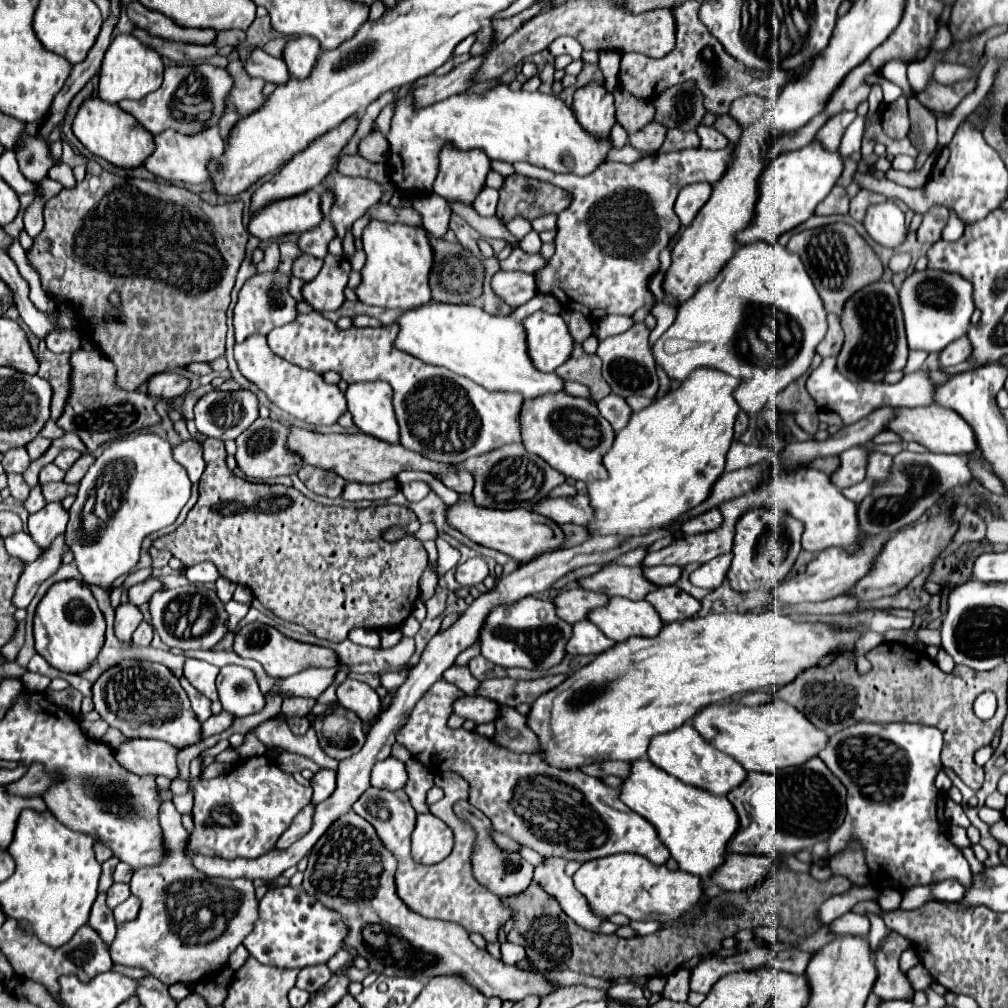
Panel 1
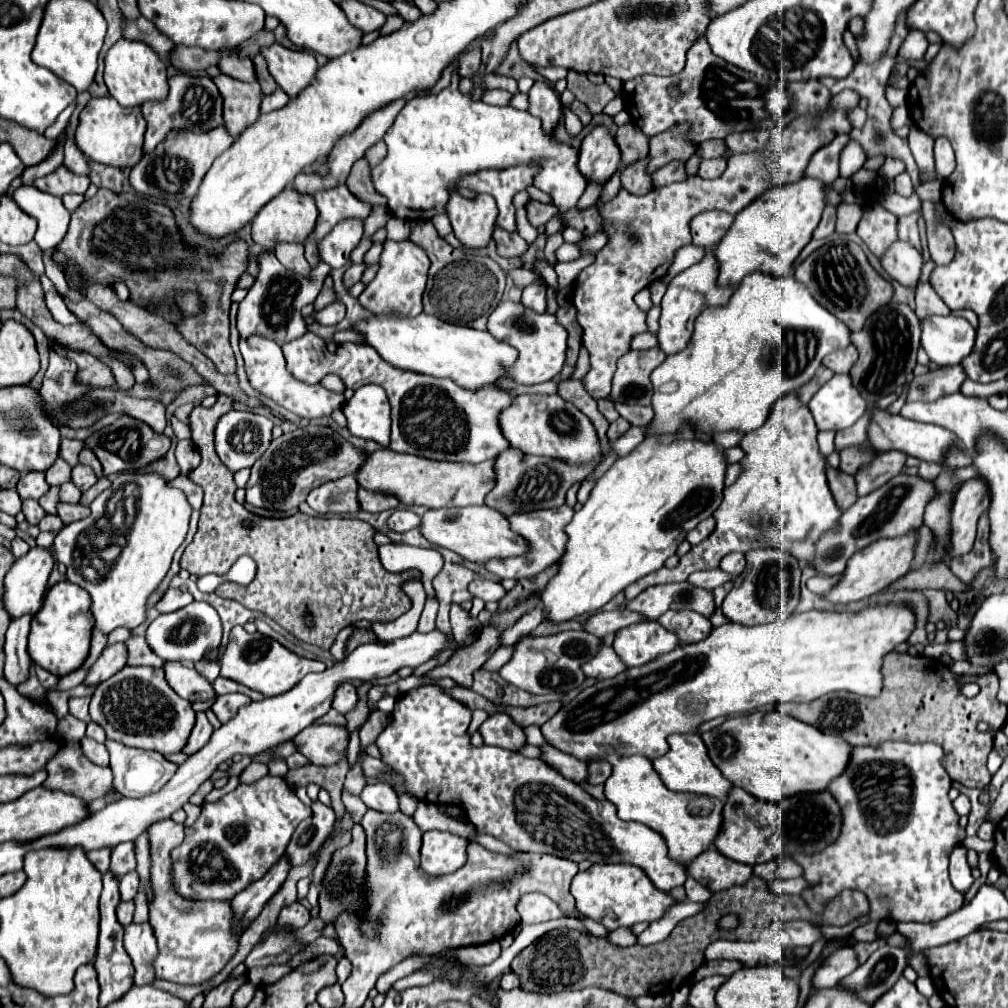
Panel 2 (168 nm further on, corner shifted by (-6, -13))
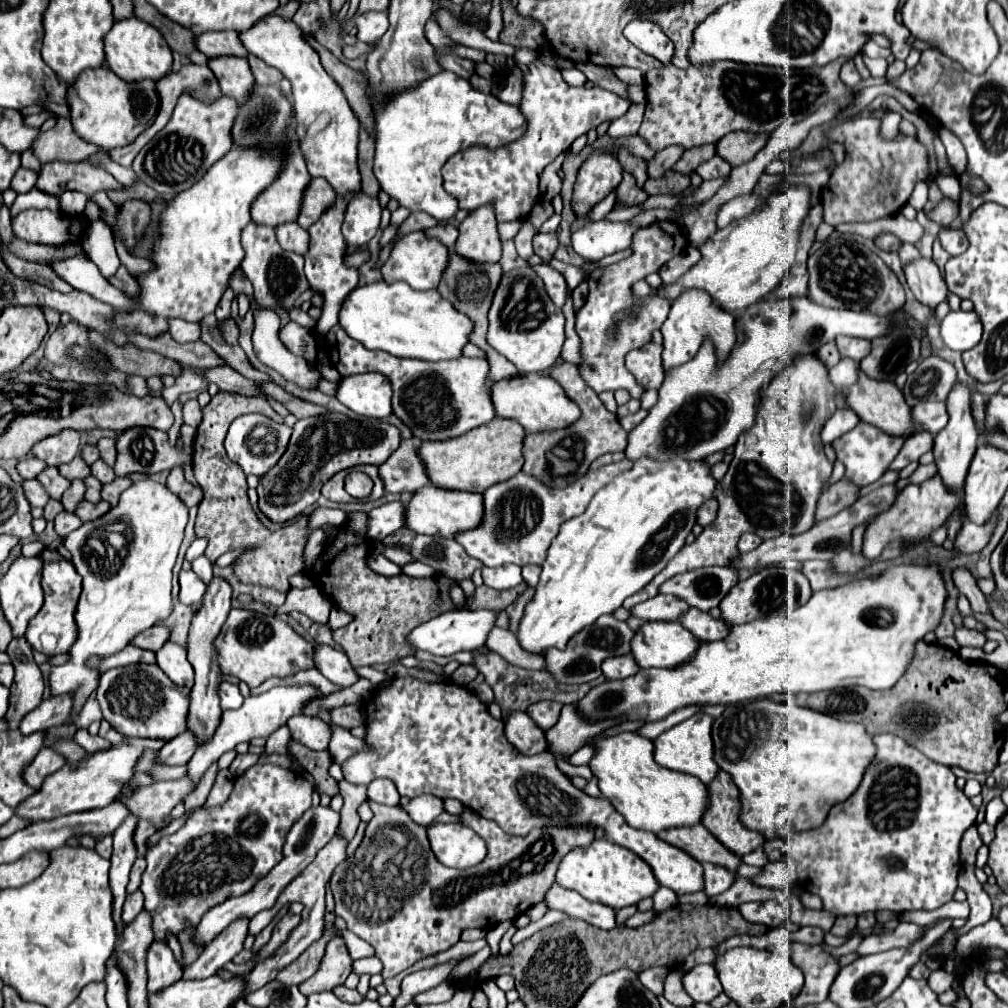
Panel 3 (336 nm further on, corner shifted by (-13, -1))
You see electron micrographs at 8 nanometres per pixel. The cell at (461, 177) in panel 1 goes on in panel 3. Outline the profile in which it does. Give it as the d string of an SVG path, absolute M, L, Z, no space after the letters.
M491 207L473 211L459 225L459 239L455 253L471 263L497 263L501 259L501 239L497 233L497 221Z

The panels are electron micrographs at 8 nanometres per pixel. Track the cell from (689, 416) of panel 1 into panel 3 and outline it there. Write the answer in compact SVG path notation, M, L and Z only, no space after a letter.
M643 457L643 461L637 461L631 471L619 473L619 477L615 477L615 481L611 481L609 485L605 485L603 491L599 491L599 493L591 499L591 503L589 503L589 507L587 507L585 513L581 513L579 517L569 519L569 521L565 521L565 523L561 525L561 531L559 531L559 535L555 537L555 541L551 543L549 553L547 553L547 559L543 561L543 571L541 571L539 583L537 583L537 587L535 587L535 595L533 595L533 599L527 603L527 607L525 607L525 611L523 611L523 617L521 617L521 621L519 621L519 627L517 627L517 631L515 631L515 637L517 637L519 645L521 645L525 651L533 653L533 655L543 655L543 653L545 653L547 649L551 649L551 647L565 649L565 645L569 643L569 639L571 639L575 633L579 633L579 631L585 629L587 625L593 625L601 615L613 615L613 613L623 605L623 601L625 601L627 597L631 597L633 593L639 593L645 585L649 585L651 579L679 553L679 549L685 545L685 537L691 533L691 527L693 527L693 523L695 523L695 513L697 513L699 505L701 505L703 501L707 501L709 497L713 497L715 485L717 485L717 481L711 477L709 467L703 465L701 461L663 461L663 463L661 463L661 461L647 461L647 459Z

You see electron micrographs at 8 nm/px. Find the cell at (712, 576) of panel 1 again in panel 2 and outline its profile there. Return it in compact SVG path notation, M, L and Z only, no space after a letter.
M732 553L732 555L728 555L728 557L724 557L720 561L720 569L730 573L730 575L734 575L734 577L740 575L744 571L744 567L746 567L746 559L740 553Z

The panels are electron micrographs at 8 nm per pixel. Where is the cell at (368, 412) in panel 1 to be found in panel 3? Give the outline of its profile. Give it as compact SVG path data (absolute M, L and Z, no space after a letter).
M381 373L341 377L335 397L357 415L373 419L391 415L391 383Z

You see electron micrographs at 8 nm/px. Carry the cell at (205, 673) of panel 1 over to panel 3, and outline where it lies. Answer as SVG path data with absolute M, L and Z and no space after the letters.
M165 641L163 649L159 649L155 653L155 663L161 667L161 671L175 683L175 685L183 685L183 687L191 687L193 685L193 667L187 661L187 651L185 647L173 643L173 641Z

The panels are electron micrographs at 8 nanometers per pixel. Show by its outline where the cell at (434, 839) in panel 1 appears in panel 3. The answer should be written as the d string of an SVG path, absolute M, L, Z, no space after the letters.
M439 823L429 831L429 841L435 857L453 869L469 869L479 865L487 857L485 841L459 823Z

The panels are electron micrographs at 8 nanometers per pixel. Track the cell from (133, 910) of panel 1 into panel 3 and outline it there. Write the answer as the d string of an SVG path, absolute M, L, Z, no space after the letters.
M153 943L147 953L147 971L149 971L149 993L159 993L181 979L183 969L173 957L173 951L167 943Z

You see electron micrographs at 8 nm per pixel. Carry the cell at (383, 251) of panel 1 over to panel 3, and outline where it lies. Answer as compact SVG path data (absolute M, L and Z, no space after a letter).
M409 233L395 243L389 259L381 267L381 273L383 273L383 279L387 283L405 281L413 289L421 289L421 291L437 289L437 285L441 281L441 275L449 265L447 261L449 261L449 249L439 239L427 237L425 233Z

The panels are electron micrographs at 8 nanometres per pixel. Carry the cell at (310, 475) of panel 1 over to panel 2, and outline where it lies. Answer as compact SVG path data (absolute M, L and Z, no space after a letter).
M344 475L340 479L328 481L316 489L312 489L306 503L320 515L356 513L356 511L360 511L356 491L358 491L356 479L352 475Z

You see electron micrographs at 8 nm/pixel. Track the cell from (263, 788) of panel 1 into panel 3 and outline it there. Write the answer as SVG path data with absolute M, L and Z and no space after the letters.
M253 765L243 775L235 777L229 799L211 809L199 809L189 815L185 825L173 835L163 835L145 855L147 869L139 891L145 895L145 909L151 913L151 929L155 941L167 941L167 935L177 937L183 929L201 921L201 917L233 895L245 895L263 879L283 857L285 835L293 823L311 807L313 785L299 773L279 765Z

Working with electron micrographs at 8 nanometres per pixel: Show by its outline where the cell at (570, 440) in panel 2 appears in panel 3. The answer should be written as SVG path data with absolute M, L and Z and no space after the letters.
M543 373L515 375L511 379L497 381L495 385L491 385L491 403L495 415L519 421L521 425L525 425L529 433L543 431L543 429L559 429L579 419L579 407L569 397L565 397L557 381L553 381L549 375Z

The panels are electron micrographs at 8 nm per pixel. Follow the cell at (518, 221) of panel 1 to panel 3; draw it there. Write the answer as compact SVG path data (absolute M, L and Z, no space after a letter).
M531 63L529 71L523 73L523 99L519 103L519 111L527 121L523 135L517 141L503 145L501 149L469 147L463 153L455 153L455 157L451 157L451 161L447 161L447 165L443 167L445 191L459 201L459 209L473 211L473 209L479 209L483 205L493 205L497 221L525 219L539 201L539 195L541 195L539 175L543 173L543 169L551 161L555 161L557 155L567 151L577 137L585 135L589 129L599 127L605 121L615 121L615 119L623 117L627 113L627 109L629 109L629 103L611 91L605 91L601 87L591 87L591 89L569 87L563 81L559 69L549 67L545 63Z

